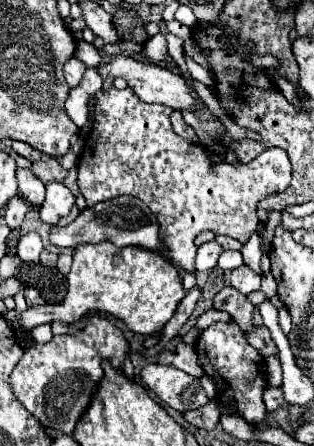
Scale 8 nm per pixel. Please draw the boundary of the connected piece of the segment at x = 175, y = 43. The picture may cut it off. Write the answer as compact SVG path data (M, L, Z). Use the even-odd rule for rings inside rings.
M161 20L159 32L161 32L161 34L165 34L165 38L167 38L167 42L169 42L169 54L173 56L173 60L177 60L177 64L179 64L179 68L181 68L181 74L189 72L189 70L187 70L187 66L185 66L185 62L183 62L183 40L181 40L181 38L177 38L177 36L173 36L173 34L167 30L165 20Z

